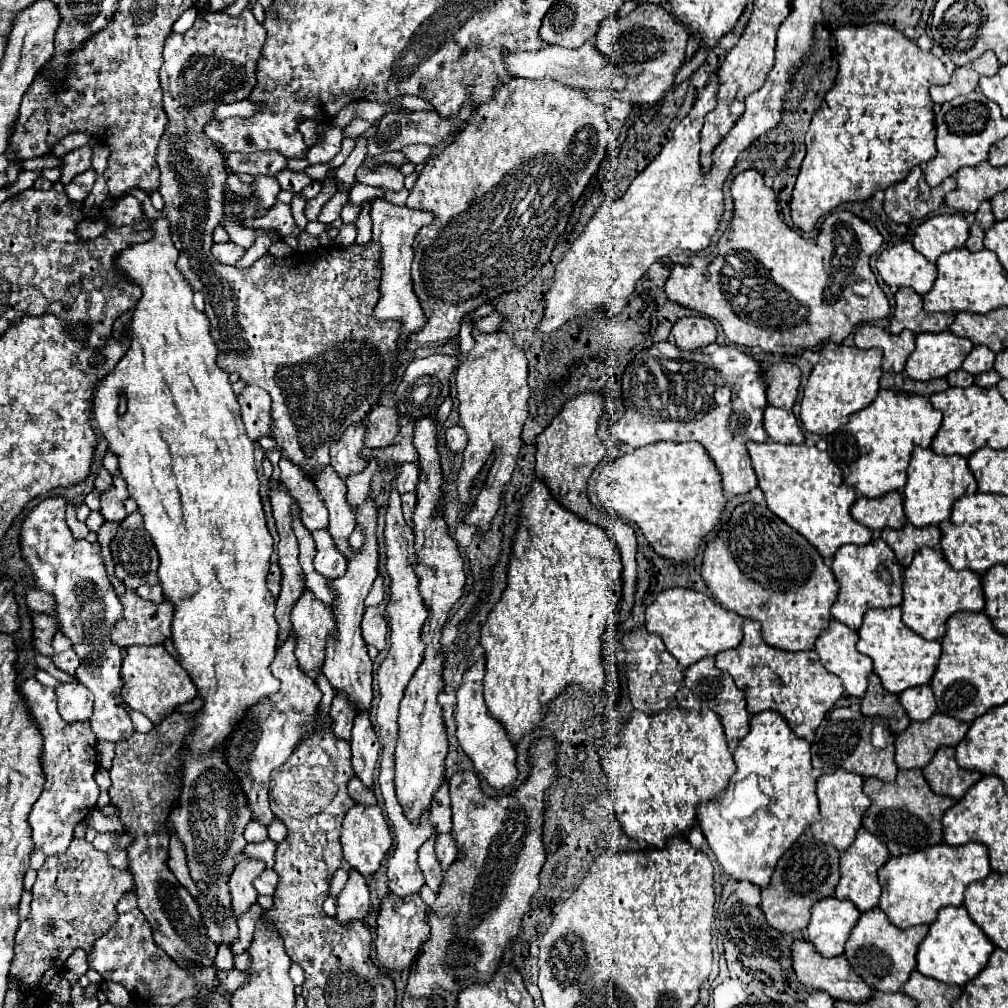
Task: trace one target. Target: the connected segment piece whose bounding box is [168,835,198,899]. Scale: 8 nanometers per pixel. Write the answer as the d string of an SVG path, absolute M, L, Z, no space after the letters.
M175 835L170 836L168 867L172 873L174 873L179 883L186 887L195 899L196 895L198 895L196 884L190 877L186 855L180 841L178 841L178 838Z

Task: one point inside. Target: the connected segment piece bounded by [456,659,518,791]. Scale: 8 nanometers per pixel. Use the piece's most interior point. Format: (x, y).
(483, 740)

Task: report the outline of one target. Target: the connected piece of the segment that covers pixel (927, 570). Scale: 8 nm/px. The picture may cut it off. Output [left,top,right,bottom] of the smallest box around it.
[900,547,984,639]

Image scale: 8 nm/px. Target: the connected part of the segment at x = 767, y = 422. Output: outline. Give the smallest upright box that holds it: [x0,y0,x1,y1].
[764,405,804,443]

